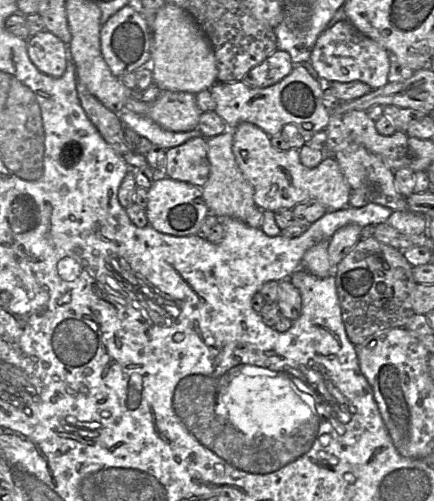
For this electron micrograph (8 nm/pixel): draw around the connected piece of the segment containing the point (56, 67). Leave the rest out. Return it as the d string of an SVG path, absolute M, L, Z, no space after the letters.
M45 30L27 40L32 63L44 74L61 77L67 67L67 44Z

